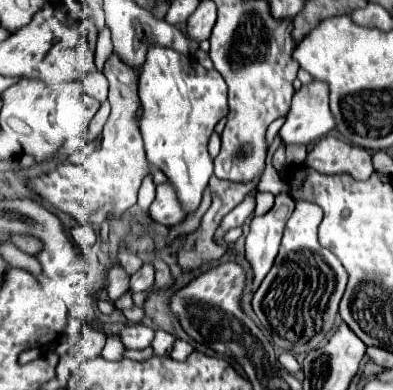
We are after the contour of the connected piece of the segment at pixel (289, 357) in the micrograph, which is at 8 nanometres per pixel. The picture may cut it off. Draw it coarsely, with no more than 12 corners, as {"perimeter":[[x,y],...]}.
{"perimeter":[[290,352],[278,358],[280,367],[290,373],[301,370],[300,364]]}

